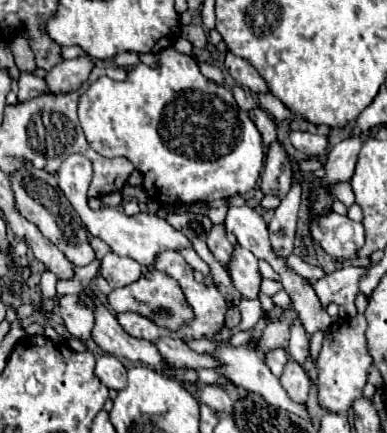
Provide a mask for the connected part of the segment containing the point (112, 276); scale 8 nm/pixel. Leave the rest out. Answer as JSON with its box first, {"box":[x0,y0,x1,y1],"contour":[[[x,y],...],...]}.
{"box":[101,252,141,288],"contour":[[[107,252],[101,258],[101,276],[109,282],[111,288],[127,286],[141,278],[141,264],[133,258],[121,258],[113,252]]]}

